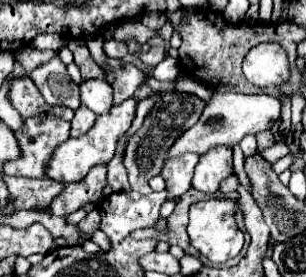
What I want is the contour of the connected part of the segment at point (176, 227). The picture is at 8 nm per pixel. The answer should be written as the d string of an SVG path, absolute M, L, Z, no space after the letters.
M189 189L189 191L179 199L179 203L177 203L173 215L171 215L169 221L167 221L169 231L162 232L154 228L148 228L147 230L146 228L143 228L133 231L131 237L138 240L147 239L147 237L155 237L159 239L159 241L167 242L171 246L177 245L181 247L181 249L185 249L185 253L189 253L189 255L197 255L197 257L201 259L199 253L193 253L193 247L191 247L191 243L189 243L189 239L187 239L187 217L189 217L189 207L191 207L191 203L209 200L212 197L227 198L237 201L239 194L236 191L233 191L225 195L219 192L216 195L212 195L210 193L195 191L195 189Z

